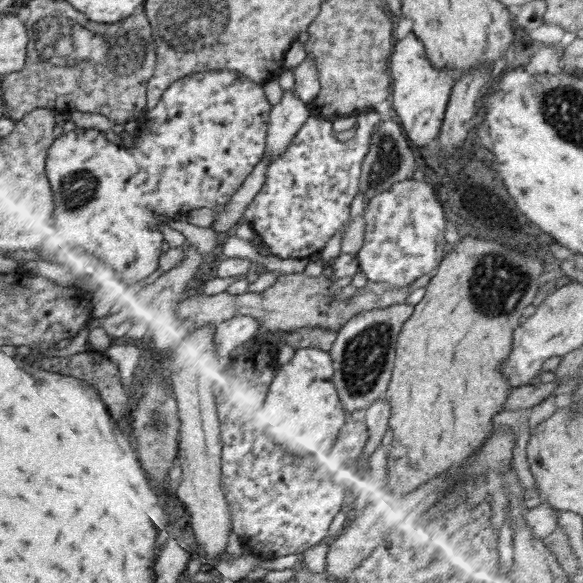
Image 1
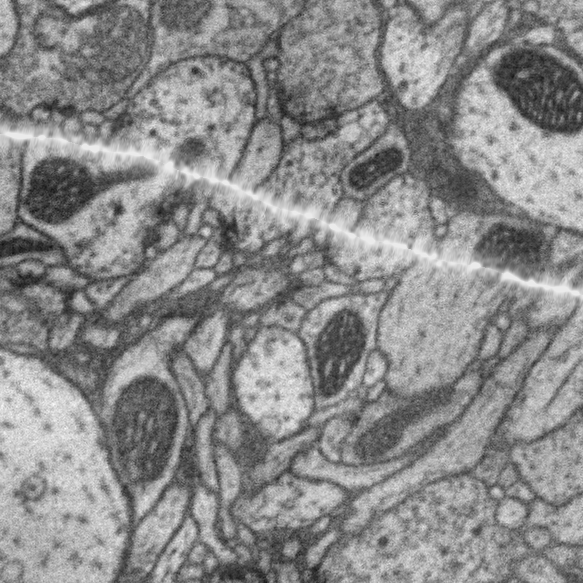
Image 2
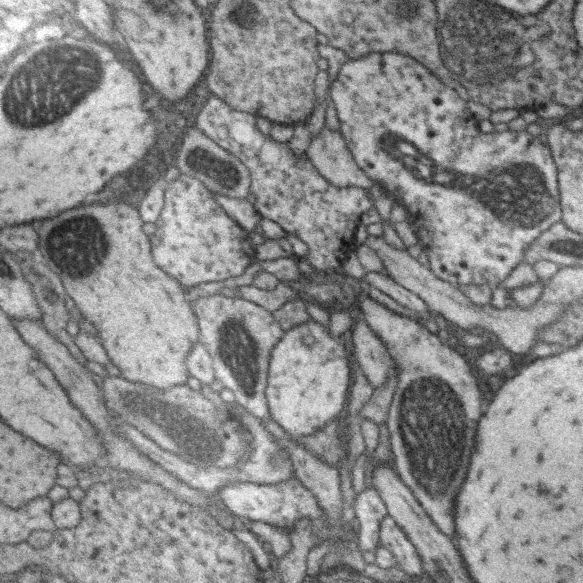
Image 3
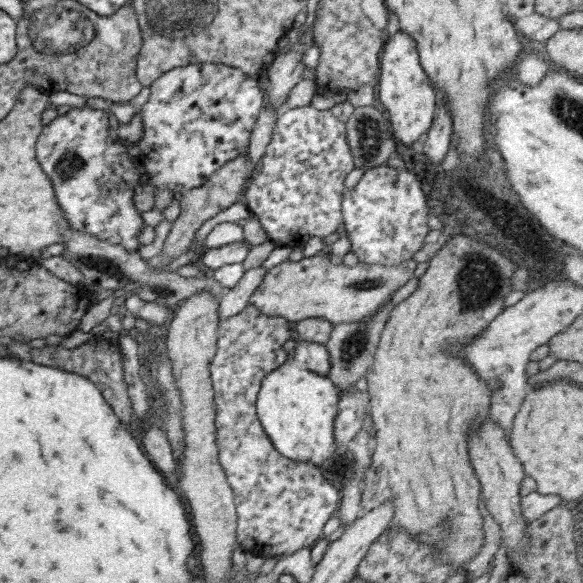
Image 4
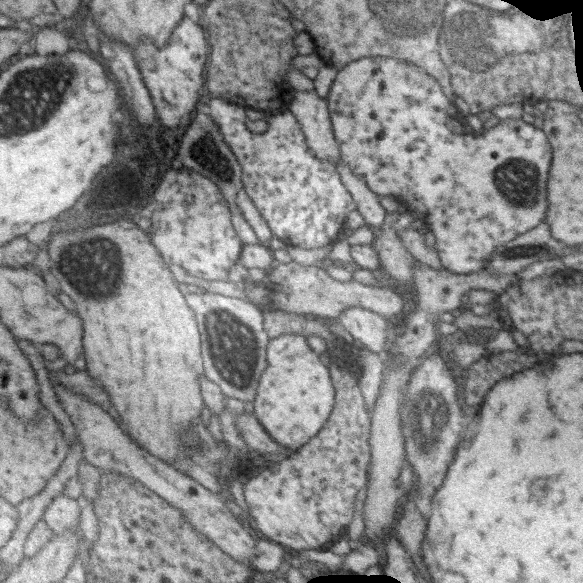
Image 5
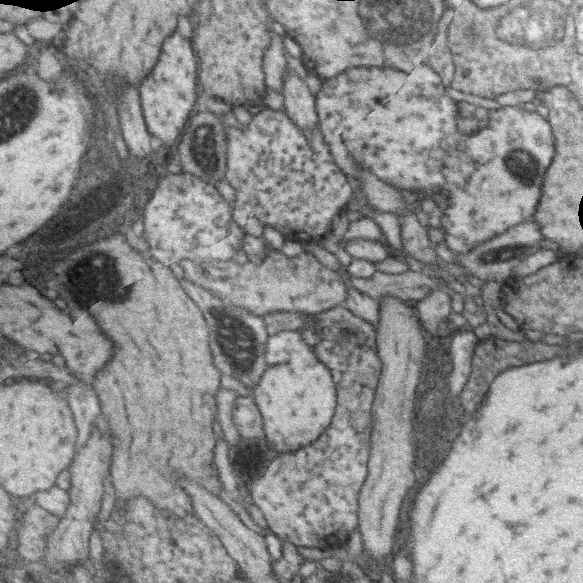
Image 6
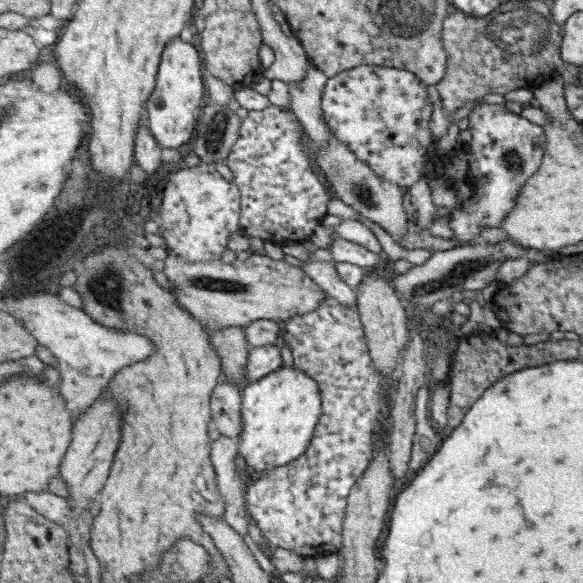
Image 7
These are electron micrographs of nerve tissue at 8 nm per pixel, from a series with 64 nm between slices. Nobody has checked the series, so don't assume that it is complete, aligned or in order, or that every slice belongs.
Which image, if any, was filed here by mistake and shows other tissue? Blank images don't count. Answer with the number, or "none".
none

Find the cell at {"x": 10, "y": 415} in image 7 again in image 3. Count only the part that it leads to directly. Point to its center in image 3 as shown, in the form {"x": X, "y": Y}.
{"x": 15, "y": 469}

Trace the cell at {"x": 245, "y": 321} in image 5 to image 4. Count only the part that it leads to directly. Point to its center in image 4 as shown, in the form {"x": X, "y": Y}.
{"x": 350, "y": 346}

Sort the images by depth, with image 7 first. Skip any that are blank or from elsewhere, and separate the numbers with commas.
7, 4, 6, 1, 5, 2, 3

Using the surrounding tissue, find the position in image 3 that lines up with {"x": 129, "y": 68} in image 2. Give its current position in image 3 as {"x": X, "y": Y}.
{"x": 460, "y": 67}

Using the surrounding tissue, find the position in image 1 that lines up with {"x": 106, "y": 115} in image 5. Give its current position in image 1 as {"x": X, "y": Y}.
{"x": 489, "y": 127}

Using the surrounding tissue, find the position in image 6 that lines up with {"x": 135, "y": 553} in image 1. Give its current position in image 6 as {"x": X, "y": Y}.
{"x": 441, "y": 559}

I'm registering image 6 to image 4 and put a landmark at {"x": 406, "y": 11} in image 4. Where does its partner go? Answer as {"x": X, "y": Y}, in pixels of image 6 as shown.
{"x": 169, "y": 17}

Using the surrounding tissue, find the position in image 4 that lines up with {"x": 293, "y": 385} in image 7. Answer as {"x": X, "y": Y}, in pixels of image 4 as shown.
{"x": 289, "y": 385}

